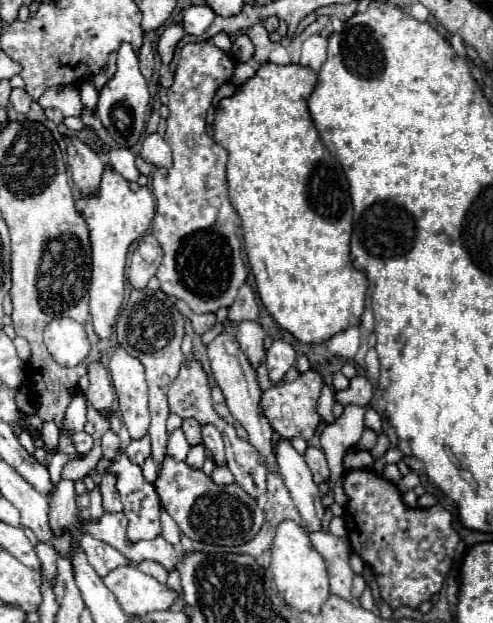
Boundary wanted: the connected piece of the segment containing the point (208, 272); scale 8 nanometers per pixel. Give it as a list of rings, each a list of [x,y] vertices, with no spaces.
[[[194,42],[186,44],[180,52],[180,62],[174,74],[174,84],[168,88],[168,128],[164,134],[164,140],[172,148],[174,164],[172,168],[158,168],[152,174],[152,192],[156,198],[156,216],[152,220],[152,234],[162,246],[164,258],[156,272],[156,278],[160,280],[160,290],[168,296],[174,296],[178,300],[184,300],[192,312],[196,314],[216,314],[222,306],[230,306],[236,298],[238,288],[246,282],[246,266],[242,262],[240,254],[240,216],[232,208],[228,200],[228,188],[226,188],[226,160],[228,152],[216,144],[206,134],[206,110],[210,108],[210,102],[214,98],[214,92],[220,84],[230,80],[234,72],[234,60],[218,50],[212,42]]]

